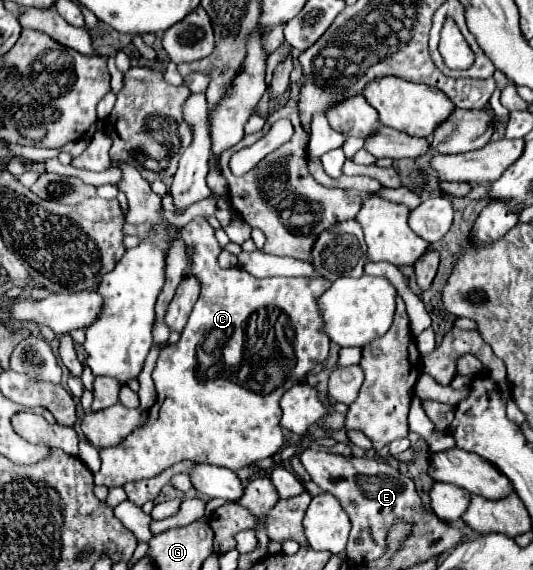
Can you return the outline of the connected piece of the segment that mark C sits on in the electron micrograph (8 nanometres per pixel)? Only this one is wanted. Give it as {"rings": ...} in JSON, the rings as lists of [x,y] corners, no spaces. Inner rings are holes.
{"rings":[[[196,218],[186,224],[182,228],[182,240],[188,246],[194,246],[192,272],[202,282],[200,298],[194,304],[194,310],[182,330],[182,338],[160,352],[152,372],[158,400],[148,412],[146,426],[134,430],[122,444],[100,450],[102,468],[94,474],[96,486],[102,484],[112,488],[124,486],[126,482],[152,478],[180,460],[196,460],[238,470],[256,460],[272,458],[284,446],[280,428],[282,410],[278,406],[282,394],[290,386],[298,384],[314,366],[322,364],[328,356],[330,338],[322,334],[318,298],[332,286],[330,280],[282,276],[260,280],[240,266],[222,270],[216,262],[220,244],[214,236],[214,228],[206,222],[206,218]]]}

